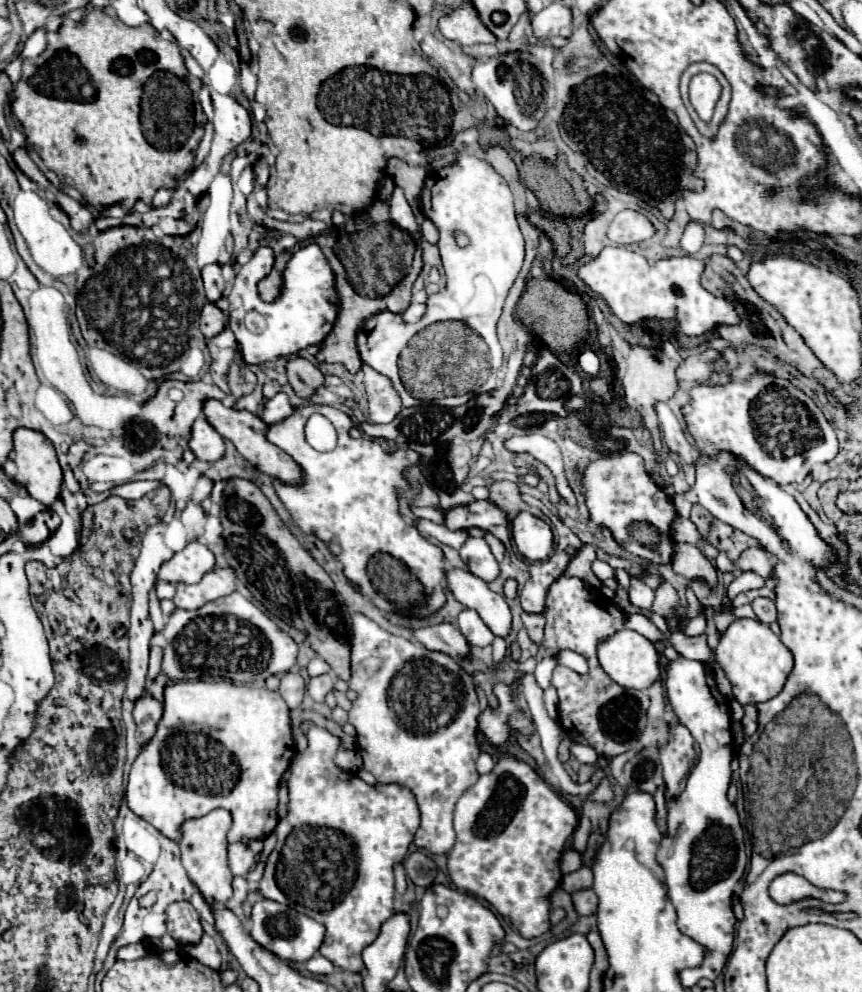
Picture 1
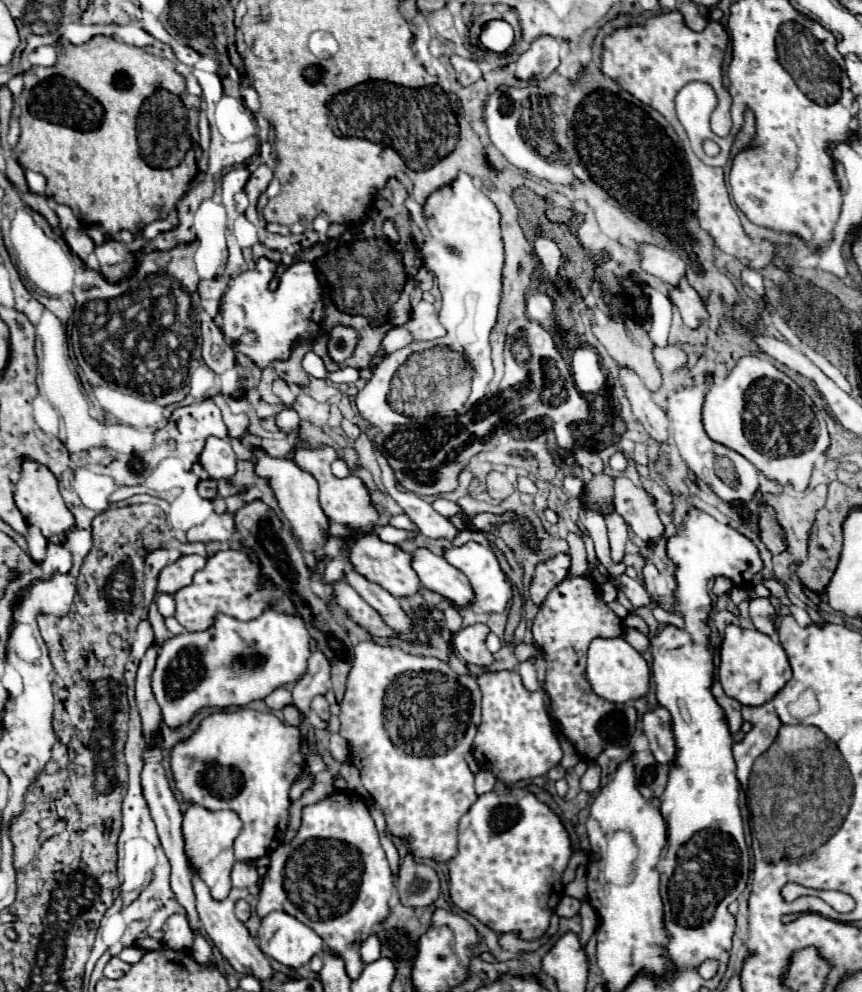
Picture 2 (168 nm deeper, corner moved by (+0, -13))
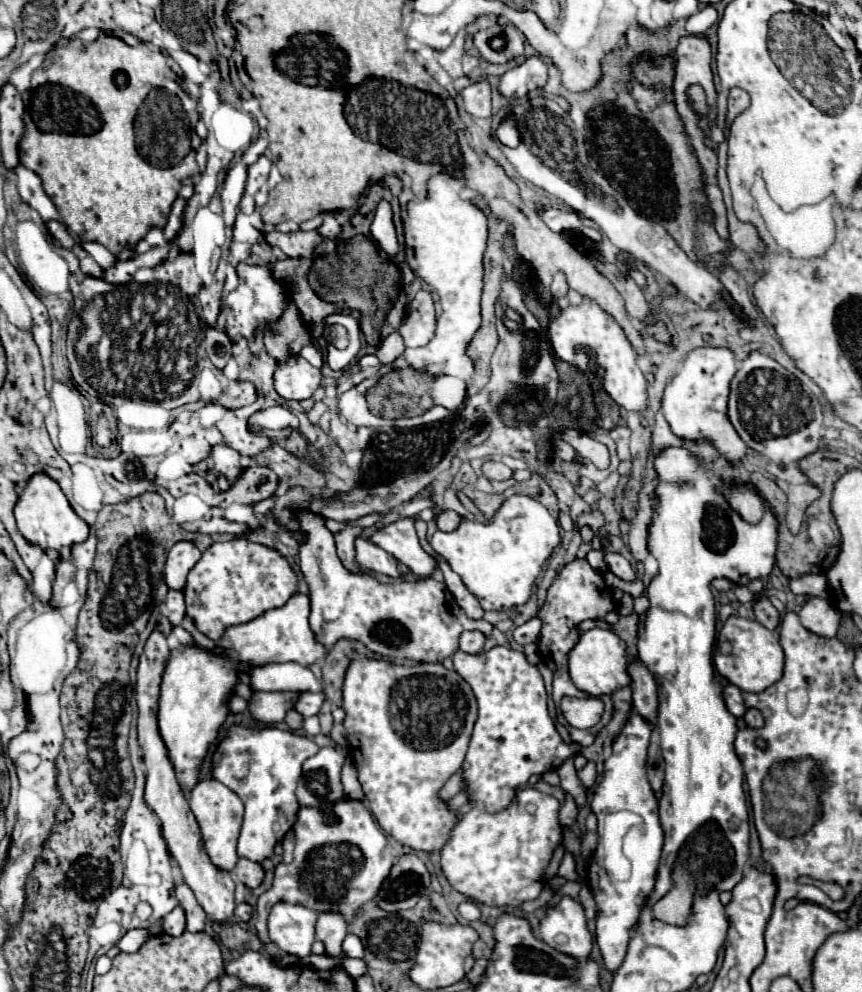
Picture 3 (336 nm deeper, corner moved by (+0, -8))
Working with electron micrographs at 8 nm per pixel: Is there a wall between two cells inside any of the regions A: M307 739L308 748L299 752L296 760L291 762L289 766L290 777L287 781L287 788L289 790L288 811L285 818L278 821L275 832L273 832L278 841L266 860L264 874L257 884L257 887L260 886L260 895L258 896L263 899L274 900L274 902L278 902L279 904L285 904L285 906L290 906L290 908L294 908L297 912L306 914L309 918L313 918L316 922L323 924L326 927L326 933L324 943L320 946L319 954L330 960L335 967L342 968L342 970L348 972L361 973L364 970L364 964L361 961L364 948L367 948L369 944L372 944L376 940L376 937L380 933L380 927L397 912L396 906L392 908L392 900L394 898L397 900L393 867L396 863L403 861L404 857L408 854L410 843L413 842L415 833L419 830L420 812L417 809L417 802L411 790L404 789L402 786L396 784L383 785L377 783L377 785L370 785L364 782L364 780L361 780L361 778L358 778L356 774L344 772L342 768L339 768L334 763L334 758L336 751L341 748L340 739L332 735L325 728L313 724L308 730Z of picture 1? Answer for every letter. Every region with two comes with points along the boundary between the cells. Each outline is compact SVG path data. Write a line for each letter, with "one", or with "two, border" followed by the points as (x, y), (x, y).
A: one

